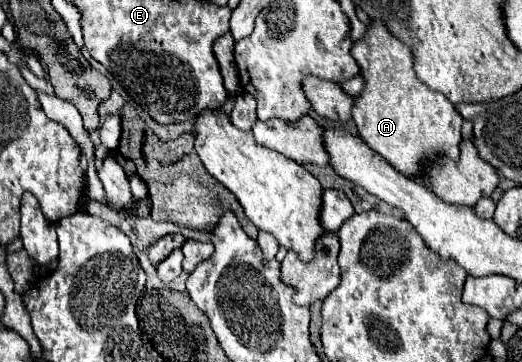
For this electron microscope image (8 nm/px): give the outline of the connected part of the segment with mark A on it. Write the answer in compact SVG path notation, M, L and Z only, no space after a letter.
M370 20L364 36L354 42L352 58L360 64L366 78L364 92L356 98L352 118L362 140L384 156L398 172L418 176L422 162L434 154L446 154L458 160L462 118L456 106L440 92L430 90L414 72L414 54L396 40L382 20Z

